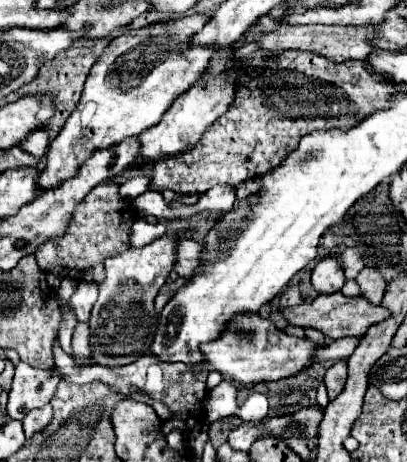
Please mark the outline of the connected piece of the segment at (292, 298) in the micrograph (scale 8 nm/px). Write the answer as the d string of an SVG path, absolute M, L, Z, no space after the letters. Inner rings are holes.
M294 287L294 289L286 289L282 295L280 295L280 307L292 307L292 305L300 305L302 303L302 297L300 297L300 291Z

